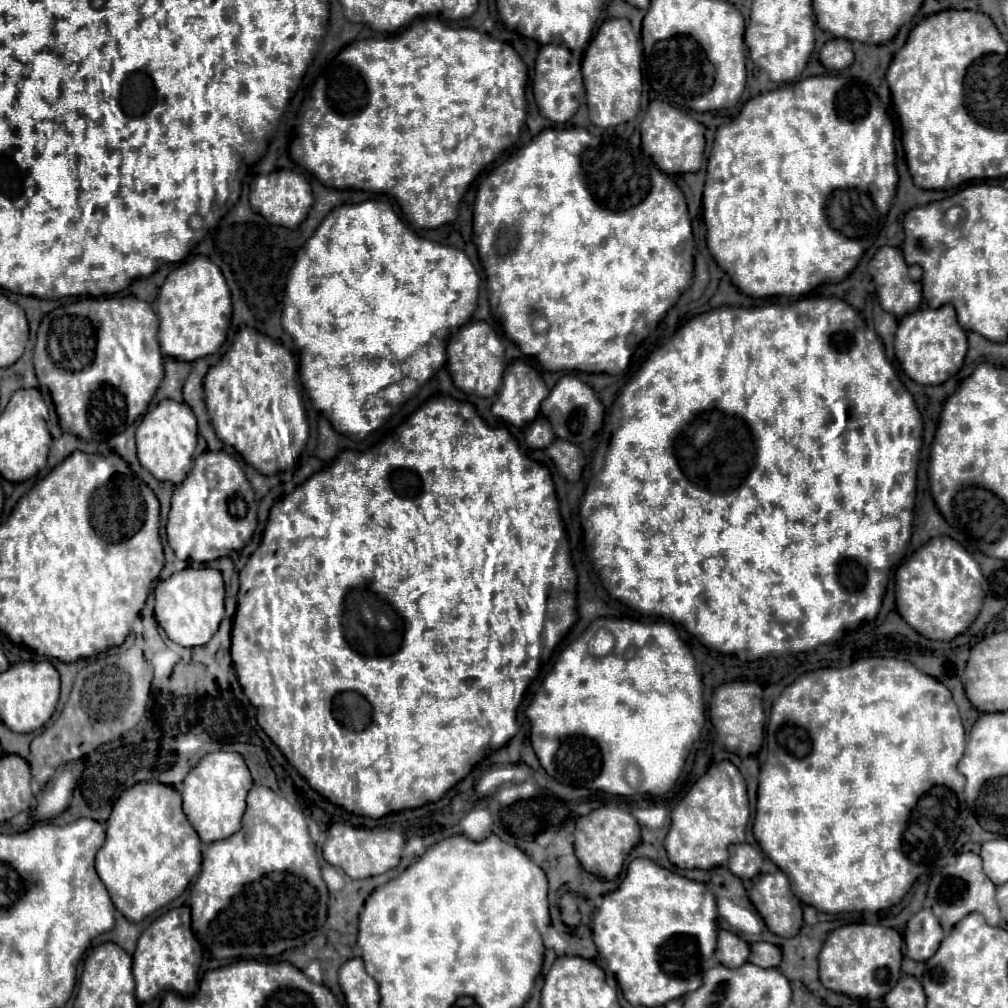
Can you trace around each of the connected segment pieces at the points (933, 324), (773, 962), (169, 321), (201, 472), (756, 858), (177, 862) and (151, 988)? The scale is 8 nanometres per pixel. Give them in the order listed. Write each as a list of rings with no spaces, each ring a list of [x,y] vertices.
[[[952,305],[938,309],[918,309],[910,315],[904,315],[896,331],[896,357],[904,373],[922,385],[940,385],[948,377],[956,375],[964,363],[968,351],[966,331],[956,321],[956,311]]]
[[[752,943],[750,945],[750,963],[758,965],[758,967],[778,967],[780,961],[782,961],[782,955],[780,955],[780,949],[772,943]]]
[[[204,255],[188,259],[166,277],[158,293],[158,341],[162,353],[182,361],[194,361],[216,353],[226,339],[230,315],[230,289],[222,271],[218,271],[218,267],[214,267],[214,263],[210,263]]]
[[[204,451],[194,459],[190,475],[176,487],[166,531],[178,559],[208,563],[242,549],[256,529],[254,489],[238,461],[226,451]]]
[[[738,843],[729,847],[729,869],[740,879],[752,879],[761,871],[764,853],[748,843]]]
[[[144,781],[126,789],[106,821],[106,843],[96,853],[96,871],[112,903],[128,921],[142,921],[176,899],[195,881],[202,863],[200,837],[182,811],[182,795],[164,783]]]
[[[189,907],[170,909],[158,917],[138,939],[134,951],[134,981],[140,1003],[152,1001],[162,991],[176,991],[182,997],[194,995],[198,988],[198,969],[203,948],[191,929]]]

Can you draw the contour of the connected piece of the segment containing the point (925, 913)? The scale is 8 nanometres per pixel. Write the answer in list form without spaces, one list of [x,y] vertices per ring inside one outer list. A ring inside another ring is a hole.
[[[926,907],[910,917],[904,931],[906,955],[914,961],[928,961],[944,939],[942,927],[934,913]]]

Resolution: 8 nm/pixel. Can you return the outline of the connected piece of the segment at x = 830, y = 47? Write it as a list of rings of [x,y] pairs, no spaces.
[[[830,39],[820,51],[820,61],[826,69],[846,69],[854,61],[852,43],[848,39]]]

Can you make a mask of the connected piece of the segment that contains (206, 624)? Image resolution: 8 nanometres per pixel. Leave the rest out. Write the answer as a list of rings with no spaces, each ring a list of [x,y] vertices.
[[[182,569],[172,577],[160,581],[154,589],[156,597],[156,621],[166,631],[166,635],[182,647],[206,645],[212,635],[218,631],[220,621],[224,619],[224,581],[218,569]]]

